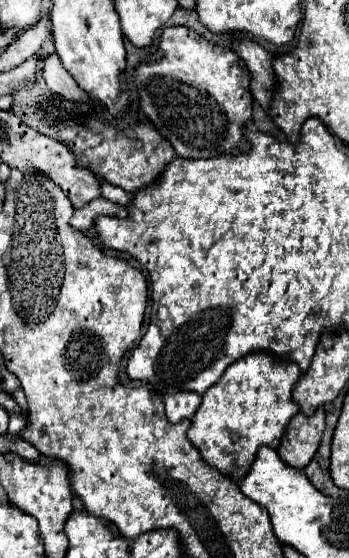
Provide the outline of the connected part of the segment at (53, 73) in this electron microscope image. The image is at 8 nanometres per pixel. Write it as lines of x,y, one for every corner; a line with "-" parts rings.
54,52
48,54
48,56
42,56
40,58
40,66
42,66
42,78
44,78
46,86
52,92
56,92
56,94
60,94
60,96
64,96
68,100
88,100
86,92
64,70
60,58

